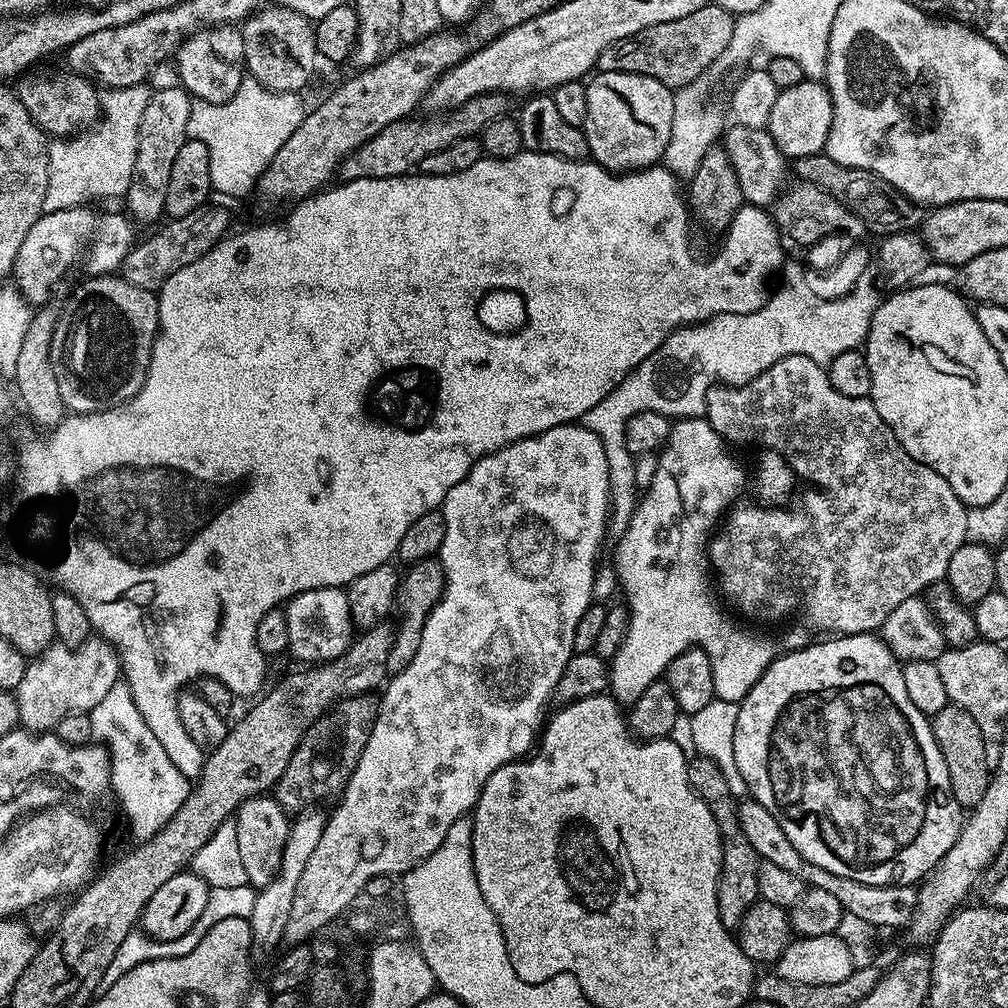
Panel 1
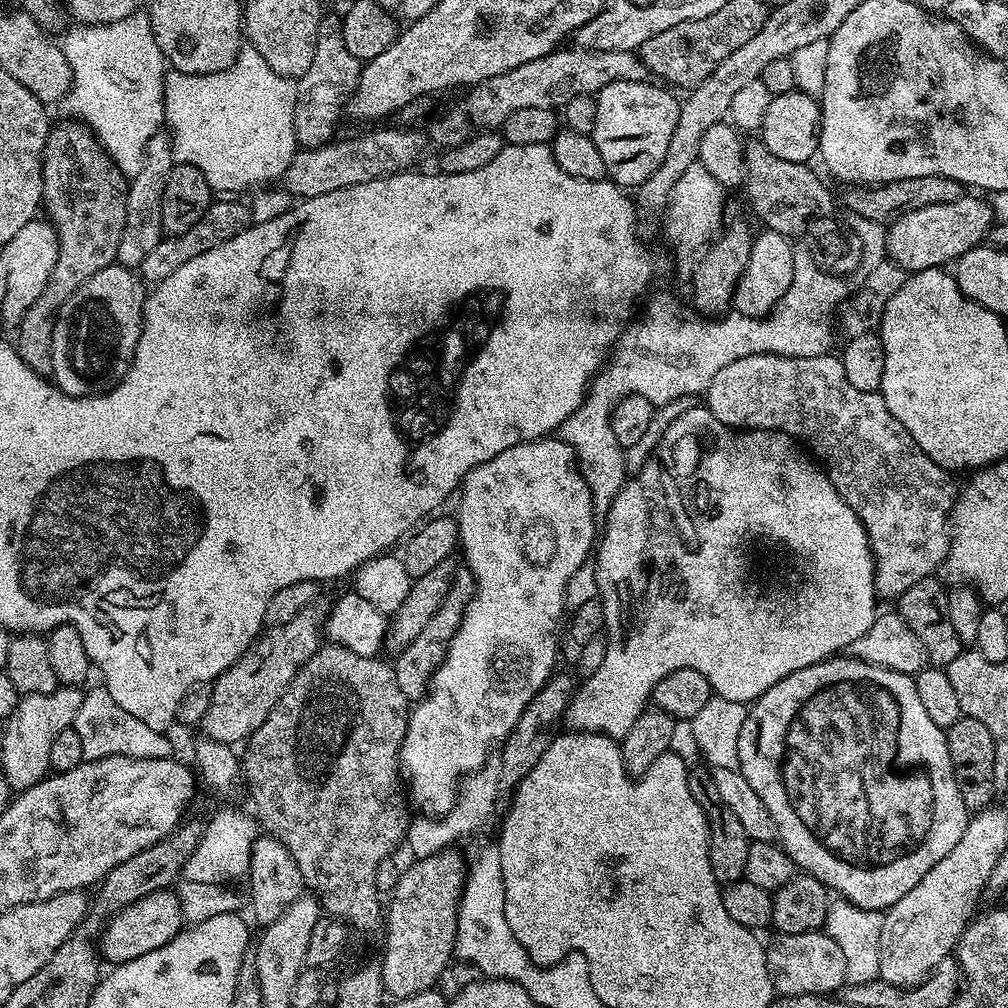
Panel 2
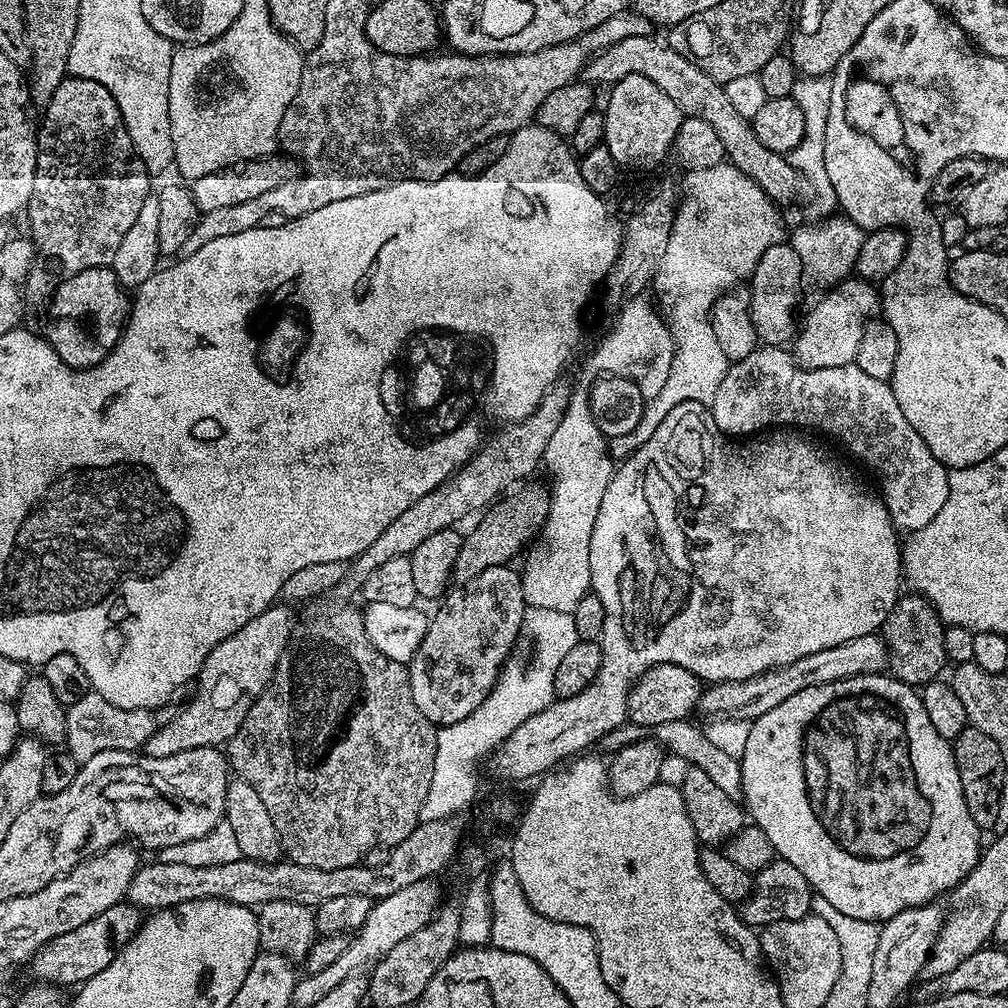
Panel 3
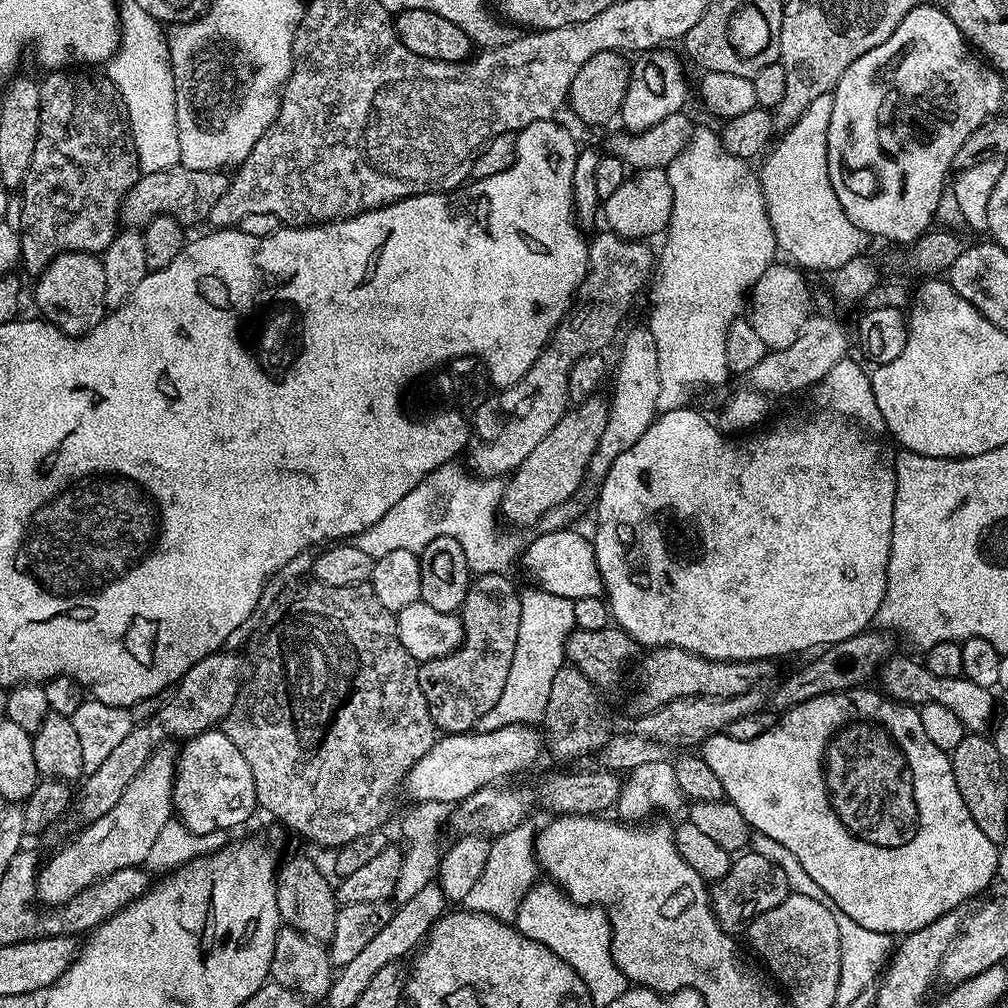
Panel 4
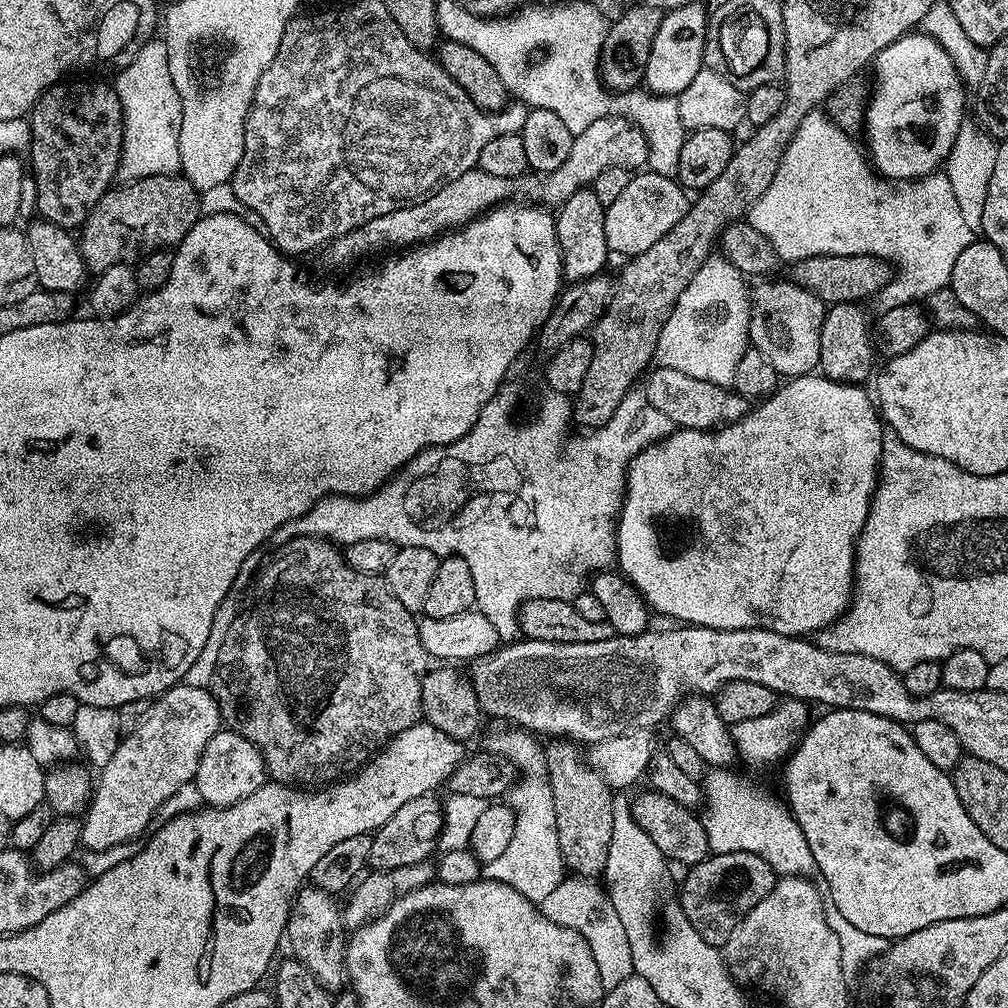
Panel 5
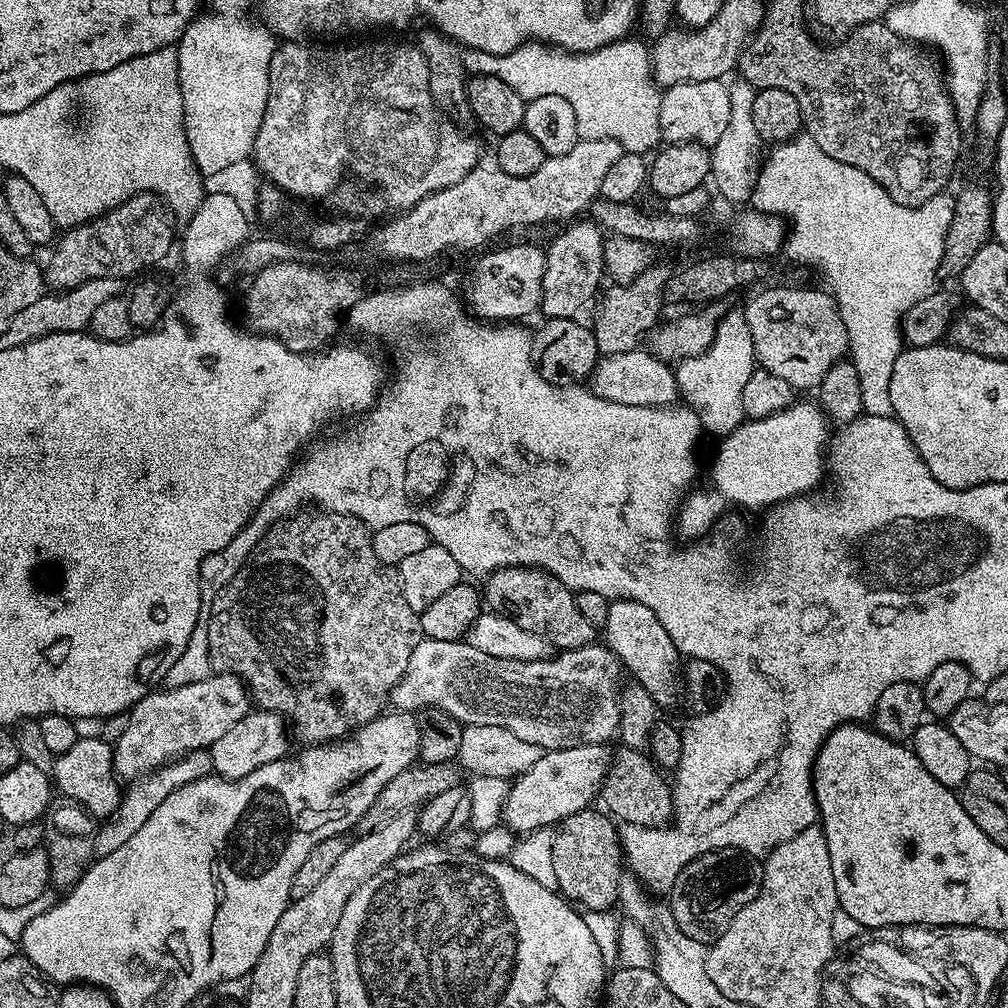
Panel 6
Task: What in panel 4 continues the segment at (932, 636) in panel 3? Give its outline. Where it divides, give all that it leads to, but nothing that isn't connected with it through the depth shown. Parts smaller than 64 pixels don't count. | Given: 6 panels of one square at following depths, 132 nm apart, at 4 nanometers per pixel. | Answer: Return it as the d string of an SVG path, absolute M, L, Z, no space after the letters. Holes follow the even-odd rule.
M865 630L858 633L854 638L846 638L838 646L838 650L828 650L813 662L809 668L801 672L792 673L782 684L776 688L776 693L770 696L772 708L776 714L783 714L789 708L798 706L802 702L808 702L810 698L818 698L822 694L831 692L845 692L848 688L861 687L865 682L877 675L878 669L889 656L893 655L893 637L884 630ZM889 636L889 637L888 637ZM828 652L828 653L827 653Z

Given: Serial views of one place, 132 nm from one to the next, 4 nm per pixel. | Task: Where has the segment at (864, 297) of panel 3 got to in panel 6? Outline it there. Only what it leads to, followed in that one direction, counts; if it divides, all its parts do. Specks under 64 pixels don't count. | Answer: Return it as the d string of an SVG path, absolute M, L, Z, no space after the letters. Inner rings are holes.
M646 350L640 351L601 357L589 376L589 391L608 402L622 402L622 406L629 410L651 410L675 405L680 395L675 371L658 356Z

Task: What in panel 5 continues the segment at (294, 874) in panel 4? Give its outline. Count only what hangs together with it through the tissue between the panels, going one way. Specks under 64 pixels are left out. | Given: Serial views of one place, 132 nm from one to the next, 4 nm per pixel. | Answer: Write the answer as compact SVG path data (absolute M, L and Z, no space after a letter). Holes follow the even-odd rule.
M313 886L301 887L288 914L286 944L292 947L291 955L295 960L314 976L325 991L336 994L345 987L346 929L342 919L342 908L335 895L324 893Z

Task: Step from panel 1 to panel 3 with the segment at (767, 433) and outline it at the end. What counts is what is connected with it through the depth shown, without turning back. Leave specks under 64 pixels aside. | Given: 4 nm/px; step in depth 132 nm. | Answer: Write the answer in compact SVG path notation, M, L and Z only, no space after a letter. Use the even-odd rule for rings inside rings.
M758 346L748 357L729 363L726 378L722 378L722 386L718 386L718 394L714 394L710 407L720 431L733 438L748 438L773 426L792 426L788 424L797 424L800 430L813 428L816 432L833 436L874 475L881 476L878 495L897 533L921 532L930 526L934 514L938 514L938 510L942 510L946 504L949 469L938 462L934 454L930 454L930 446L926 446L926 442L918 438L918 430L906 422L906 414L902 414L902 409L898 407L898 398L894 398L891 383L870 378L870 374L865 374L856 363L829 368L804 368L796 363L795 355L787 347Z

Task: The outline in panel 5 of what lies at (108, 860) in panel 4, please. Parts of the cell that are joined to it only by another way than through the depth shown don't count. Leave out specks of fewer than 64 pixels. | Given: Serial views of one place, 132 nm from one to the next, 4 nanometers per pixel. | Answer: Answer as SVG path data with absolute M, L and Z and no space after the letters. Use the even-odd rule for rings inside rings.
M181 682L163 692L135 732L121 739L114 758L99 769L94 795L80 826L80 842L87 851L107 853L135 836L143 837L149 831L148 823L157 819L162 802L183 784L195 781L198 762L210 738L222 728L215 696L196 684Z

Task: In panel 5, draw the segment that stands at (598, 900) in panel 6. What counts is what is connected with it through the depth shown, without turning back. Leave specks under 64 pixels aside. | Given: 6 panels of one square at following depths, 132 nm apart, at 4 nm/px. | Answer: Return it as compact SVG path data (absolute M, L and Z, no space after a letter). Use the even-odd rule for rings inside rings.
M556 738L549 744L544 748L544 754L557 814L558 846L565 869L580 878L599 877L606 866L610 834L614 832L613 789L589 766L573 741Z

